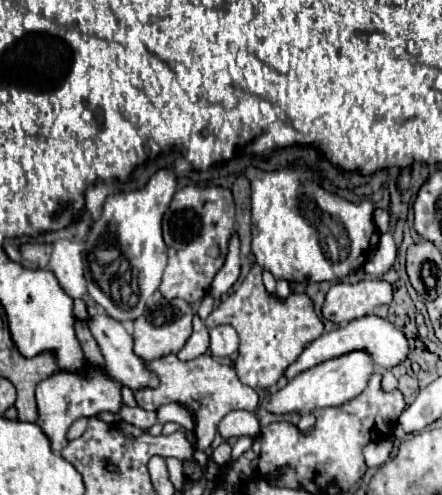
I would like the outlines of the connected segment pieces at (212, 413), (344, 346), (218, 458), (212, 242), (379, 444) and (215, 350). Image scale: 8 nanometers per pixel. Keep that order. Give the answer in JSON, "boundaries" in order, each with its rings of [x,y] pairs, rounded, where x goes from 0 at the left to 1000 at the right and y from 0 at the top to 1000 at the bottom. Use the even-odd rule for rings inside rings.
{"boundaries":[[[[462,713],[462,721],[443,721],[434,729],[407,729],[398,717],[371,717],[353,729],[335,729],[330,737],[344,754],[357,758],[362,778],[348,786],[303,790],[303,806],[308,806],[312,822],[321,822],[330,830],[353,830],[362,818],[376,818],[376,814],[407,814],[407,818],[425,822],[443,842],[439,879],[448,891],[448,907],[457,907],[457,911],[466,911],[475,903],[475,895],[493,871],[493,855],[502,851],[507,838],[516,838],[529,826],[579,830],[579,822],[584,822],[584,810],[588,810],[584,794],[570,782],[548,778],[534,749],[520,737],[493,733],[471,713]]],[[[824,636],[824,640],[805,644],[805,648],[792,648],[792,653],[774,657],[774,661],[765,661],[765,665],[747,669],[747,673],[729,673],[719,685],[697,693],[692,705],[679,713],[679,721],[643,749],[643,762],[661,766],[674,754],[683,754],[683,749],[738,729],[738,725],[756,725],[756,721],[769,721],[769,717],[805,709],[805,705],[833,709],[855,737],[864,737],[869,745],[887,745],[887,741],[896,741],[900,733],[910,733],[919,725],[923,689],[919,689],[914,673],[900,661],[891,661],[882,648],[860,644],[851,636]]],[[[507,891],[502,899],[493,899],[489,907],[484,907],[484,915],[480,915],[480,927],[493,935],[493,939],[511,939],[516,935],[516,927],[520,927],[520,895],[516,891]]],[[[421,374],[398,386],[367,451],[371,487],[380,495],[380,535],[362,572],[362,592],[376,604],[407,600],[425,612],[448,612],[471,592],[493,543],[507,535],[529,455],[534,442],[520,382],[493,374]]],[[[846,891],[846,895],[833,895],[824,903],[824,927],[828,927],[828,939],[833,943],[860,943],[869,939],[869,931],[878,931],[882,923],[882,911],[887,911],[887,891]]],[[[493,657],[475,665],[475,709],[489,721],[516,721],[538,705],[538,677],[525,657]]]]}

